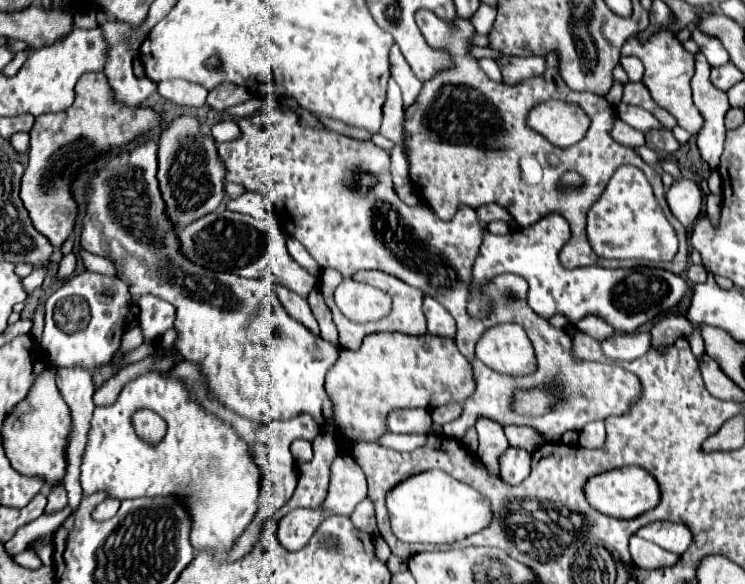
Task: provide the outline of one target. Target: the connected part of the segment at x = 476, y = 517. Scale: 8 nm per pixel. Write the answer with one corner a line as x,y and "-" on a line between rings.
438,469
411,476
390,490
386,497
392,497
389,513
393,534
403,542
461,542
485,528
491,520
489,504
479,492

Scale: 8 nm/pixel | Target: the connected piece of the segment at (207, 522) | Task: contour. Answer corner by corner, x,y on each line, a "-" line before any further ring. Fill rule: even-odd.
149,372
131,380
119,394
117,402
111,406
95,408
91,428
87,434
87,446
81,458
81,488
85,494
97,490
107,492
111,498
141,498
141,496
165,496
177,494
191,514
191,544
199,552
209,552
211,556
223,556
231,550
235,540
243,534
247,524
257,512
257,500
261,494
261,472
247,454
247,444
235,434
229,424
223,424
215,416
203,412
195,400
189,396
187,388
175,380
165,378
161,372
-
139,408
149,408
157,412
167,422
167,434
161,444
147,446
135,434
131,426
131,414

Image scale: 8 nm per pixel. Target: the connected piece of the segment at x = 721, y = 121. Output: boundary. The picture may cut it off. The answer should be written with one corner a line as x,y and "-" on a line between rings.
695,54
695,76
691,80
693,88
693,102
703,116
703,128
697,132
697,148
701,158
711,166
717,168
719,156
723,152
725,142
725,114
729,112
727,94
717,90
709,80
709,62
703,54

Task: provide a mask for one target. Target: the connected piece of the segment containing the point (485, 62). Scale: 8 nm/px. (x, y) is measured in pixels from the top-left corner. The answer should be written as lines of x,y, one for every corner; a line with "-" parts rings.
481,58
481,60
479,60
479,66
481,66
481,70
483,70
491,80
501,82
501,70
499,70
499,66
497,66
495,60
491,60
491,58

